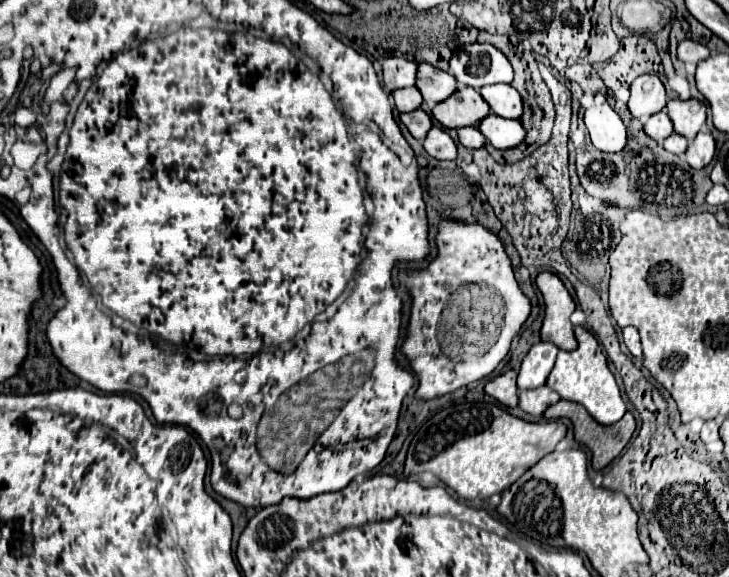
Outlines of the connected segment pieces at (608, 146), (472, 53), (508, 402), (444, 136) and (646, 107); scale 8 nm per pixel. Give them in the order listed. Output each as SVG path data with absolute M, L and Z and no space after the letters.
M603 94L595 96L591 108L585 110L585 126L591 142L601 152L623 152L627 146L627 128L619 114L609 106Z
M467 44L467 50L453 54L449 72L457 78L457 86L471 86L475 90L489 84L511 84L513 68L509 60L491 44Z
M507 370L505 374L489 380L485 384L485 392L495 398L497 402L501 402L503 406L515 408L517 406L517 384L515 384L517 372L515 370Z
M433 126L427 138L423 140L423 146L429 156L437 160L455 160L457 158L457 144L455 140L441 128Z
M639 76L633 84L631 84L631 98L629 98L629 112L639 118L639 120L647 120L649 116L657 114L659 110L663 110L663 106L667 104L667 96L665 96L665 88L661 84L661 80L657 76Z

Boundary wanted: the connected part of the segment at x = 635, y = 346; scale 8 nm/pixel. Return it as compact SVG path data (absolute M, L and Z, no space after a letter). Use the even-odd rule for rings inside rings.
M629 326L629 328L623 328L623 342L625 346L629 348L629 352L635 356L635 358L641 358L641 342L639 342L639 332L637 328Z

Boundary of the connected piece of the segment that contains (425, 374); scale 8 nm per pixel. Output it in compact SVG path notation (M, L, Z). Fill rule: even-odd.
M447 220L439 226L437 246L439 246L439 256L425 270L399 272L399 278L405 282L405 286L409 286L413 294L407 340L403 342L401 352L409 358L419 378L417 396L423 400L449 394L461 386L467 386L491 374L497 368L497 364L505 358L513 336L517 336L517 332L521 330L523 322L531 312L529 298L519 290L505 248L493 232L489 232L479 224L461 224ZM451 296L455 296L455 316L443 320L443 312Z

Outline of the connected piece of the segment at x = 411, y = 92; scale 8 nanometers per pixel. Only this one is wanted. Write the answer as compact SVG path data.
M403 88L393 92L393 98L399 112L413 112L423 104L423 96L417 92L417 88Z

